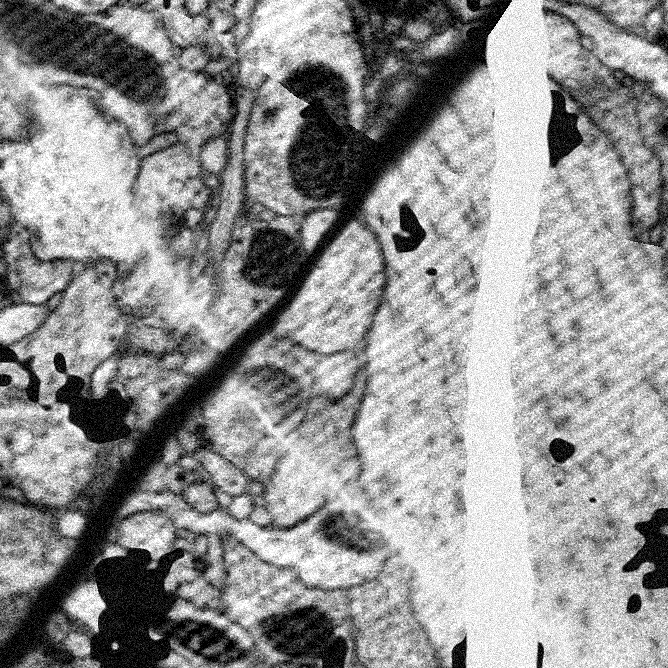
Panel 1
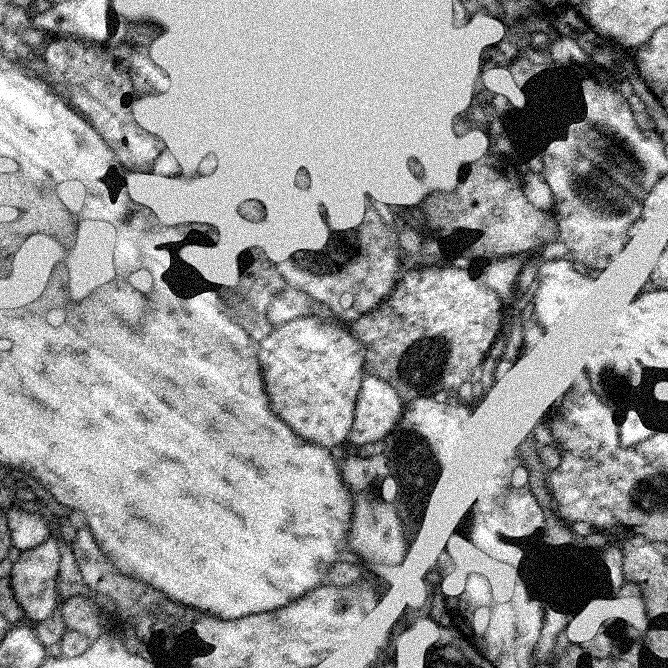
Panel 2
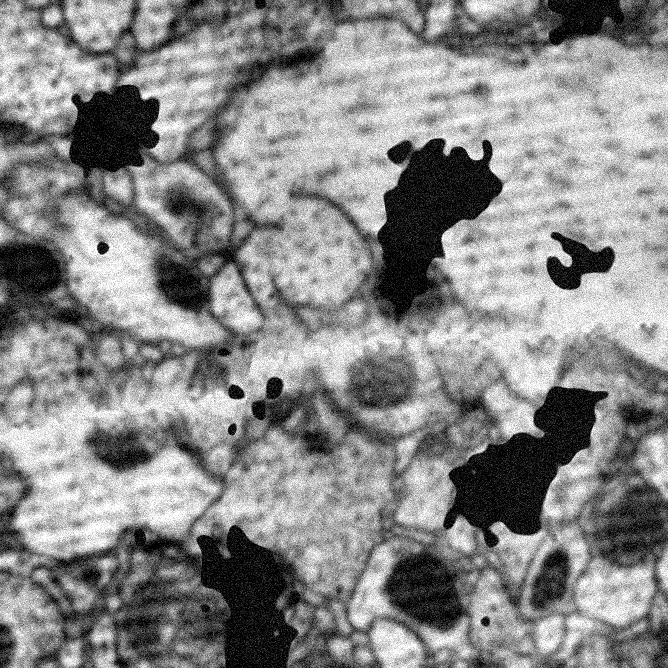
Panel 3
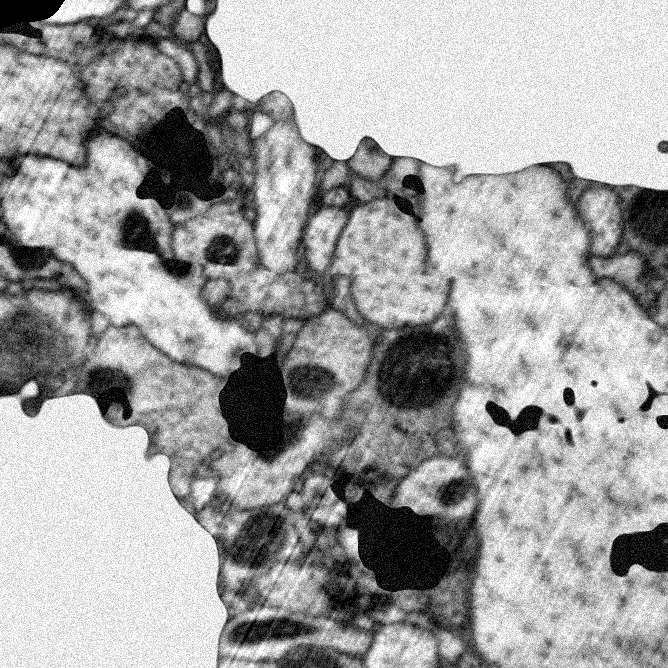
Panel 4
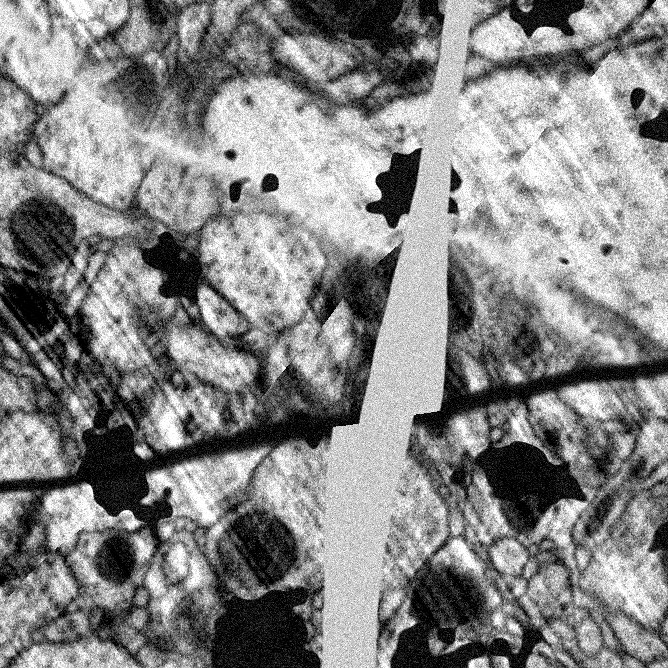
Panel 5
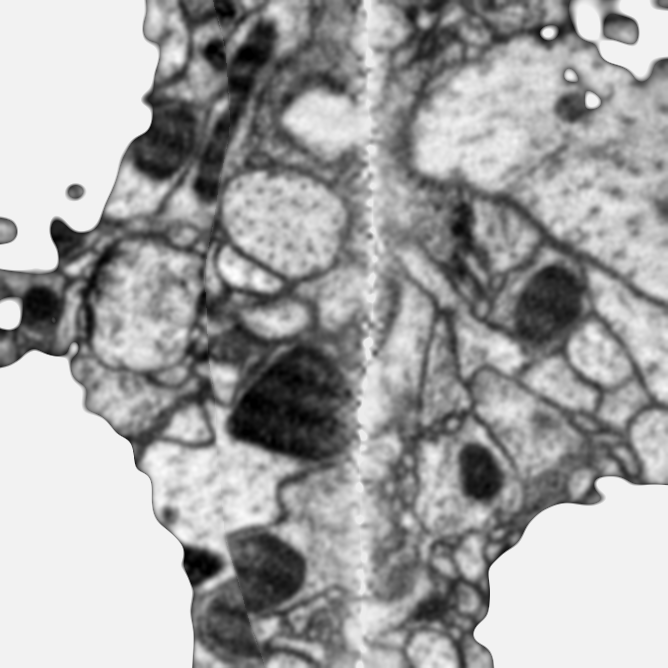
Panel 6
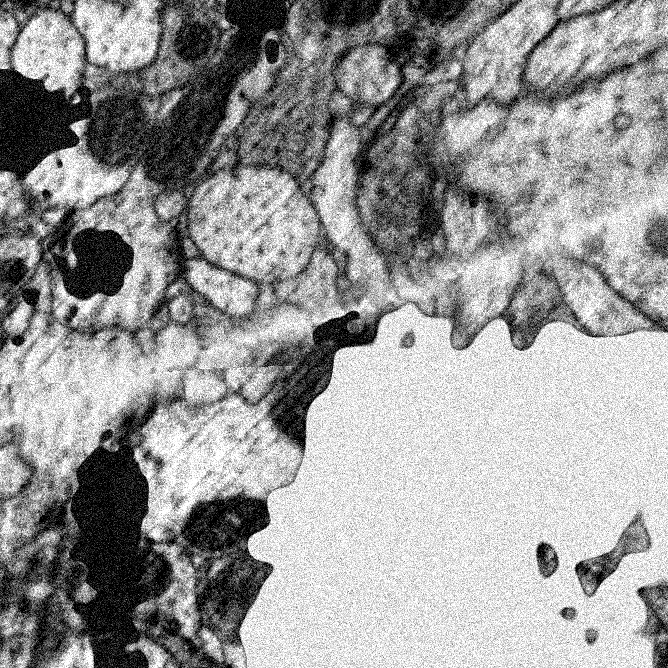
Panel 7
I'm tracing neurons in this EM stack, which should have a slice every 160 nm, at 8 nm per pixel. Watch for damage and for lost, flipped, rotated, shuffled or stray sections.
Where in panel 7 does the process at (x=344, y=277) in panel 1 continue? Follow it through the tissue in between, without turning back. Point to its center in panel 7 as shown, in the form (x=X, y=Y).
(x=255, y=222)

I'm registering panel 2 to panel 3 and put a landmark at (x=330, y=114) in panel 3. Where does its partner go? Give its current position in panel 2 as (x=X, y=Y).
(x=215, y=496)

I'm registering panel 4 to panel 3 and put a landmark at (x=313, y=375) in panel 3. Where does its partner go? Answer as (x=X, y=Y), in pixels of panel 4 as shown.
(x=276, y=339)

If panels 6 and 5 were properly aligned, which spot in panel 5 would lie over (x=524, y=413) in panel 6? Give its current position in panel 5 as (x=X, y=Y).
(x=576, y=427)

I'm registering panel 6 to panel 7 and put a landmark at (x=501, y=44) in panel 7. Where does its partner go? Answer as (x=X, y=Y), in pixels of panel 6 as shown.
(x=526, y=7)

